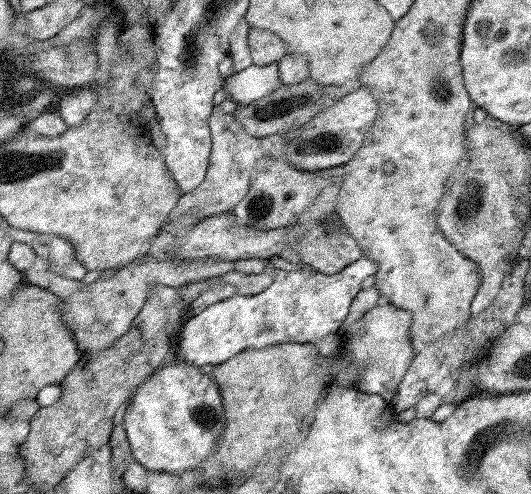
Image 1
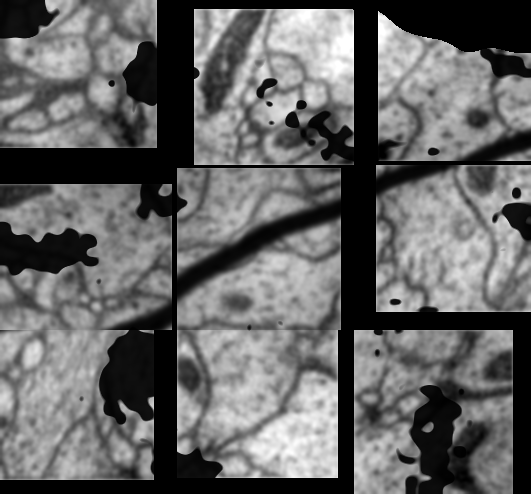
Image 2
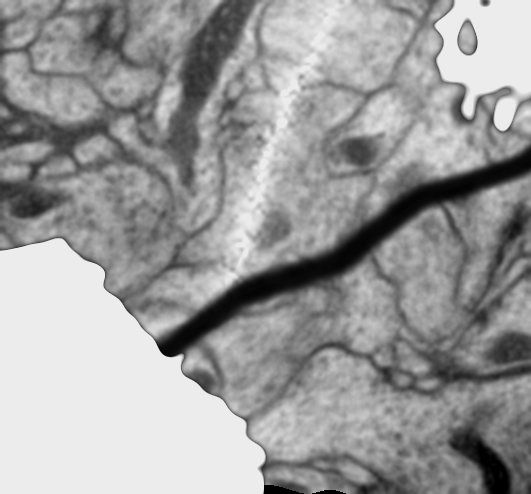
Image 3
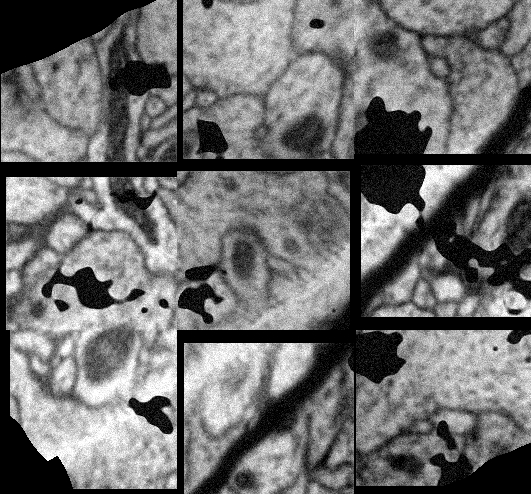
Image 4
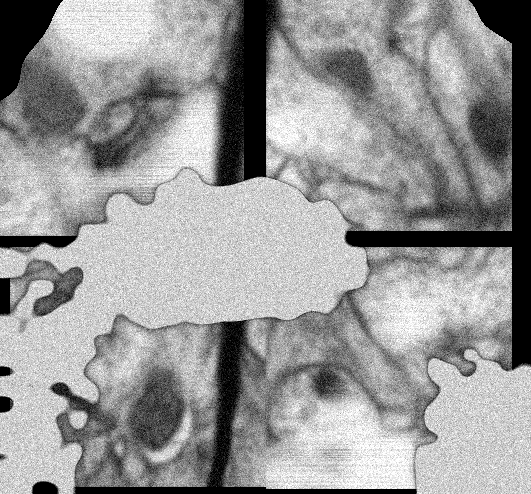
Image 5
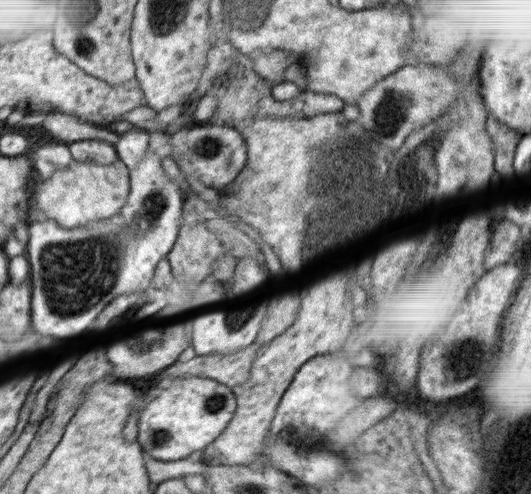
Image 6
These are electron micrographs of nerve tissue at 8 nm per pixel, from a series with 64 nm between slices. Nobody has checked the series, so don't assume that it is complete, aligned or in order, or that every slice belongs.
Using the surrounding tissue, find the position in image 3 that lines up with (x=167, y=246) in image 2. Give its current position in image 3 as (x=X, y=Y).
(x=185, y=243)

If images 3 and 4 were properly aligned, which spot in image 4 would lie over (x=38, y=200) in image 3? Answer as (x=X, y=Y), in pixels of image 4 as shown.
(x=37, y=300)

